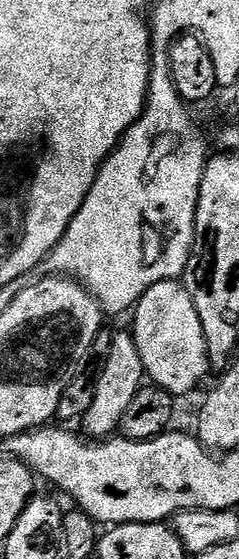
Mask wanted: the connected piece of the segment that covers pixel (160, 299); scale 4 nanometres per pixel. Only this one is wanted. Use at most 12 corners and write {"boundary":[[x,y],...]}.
{"boundary":[[184,282],[151,285],[131,334],[148,382],[174,397],[210,370]]}

